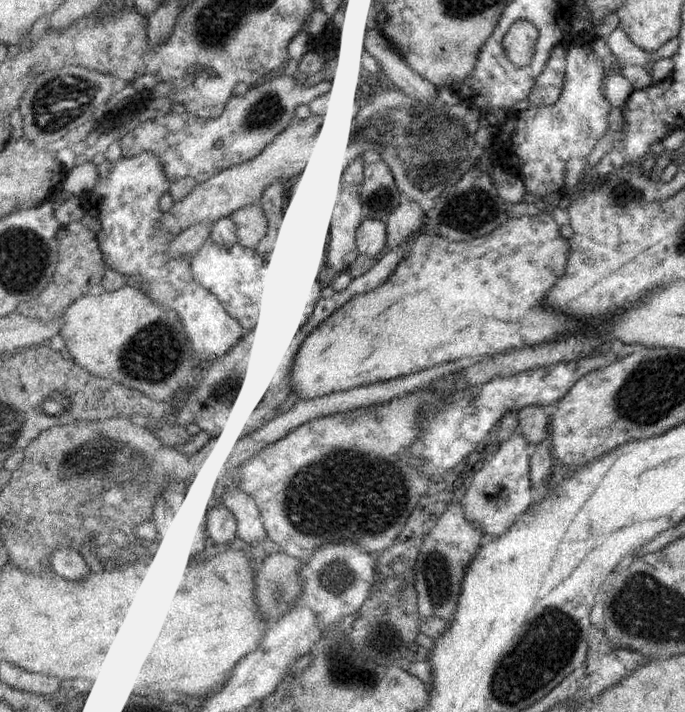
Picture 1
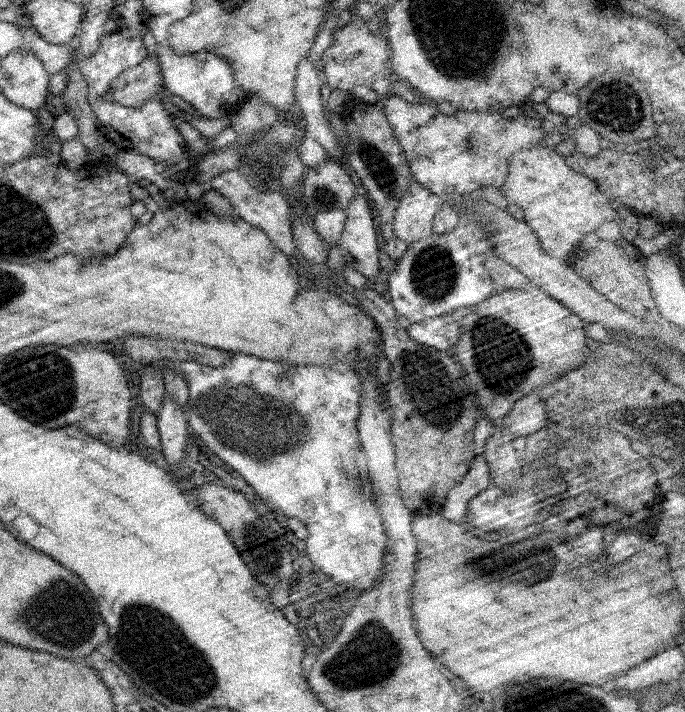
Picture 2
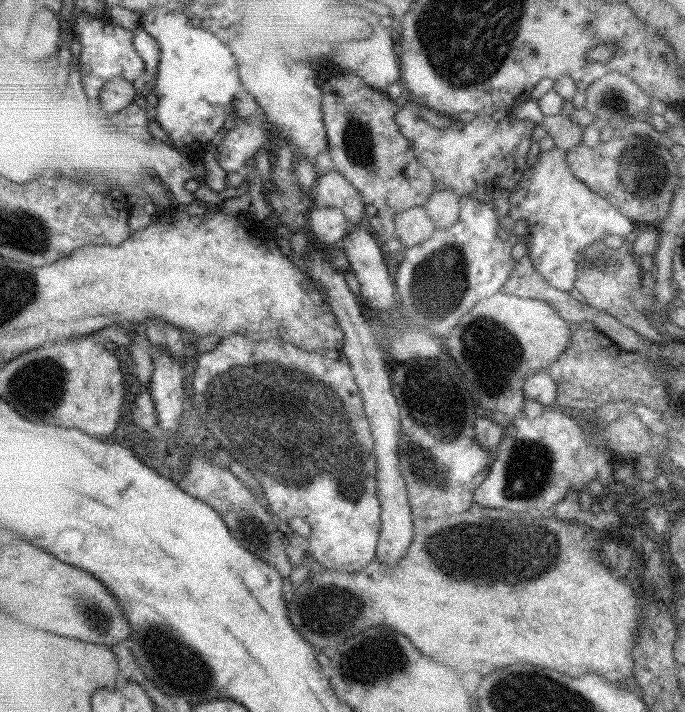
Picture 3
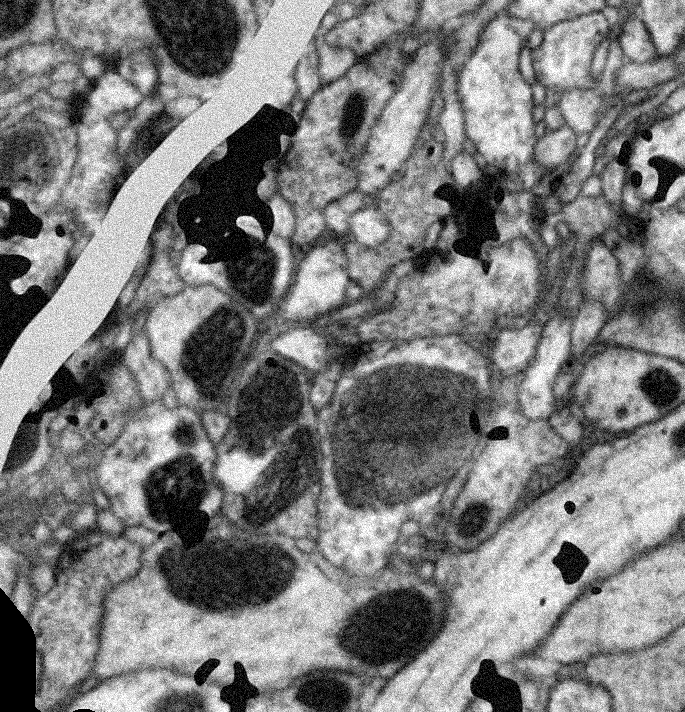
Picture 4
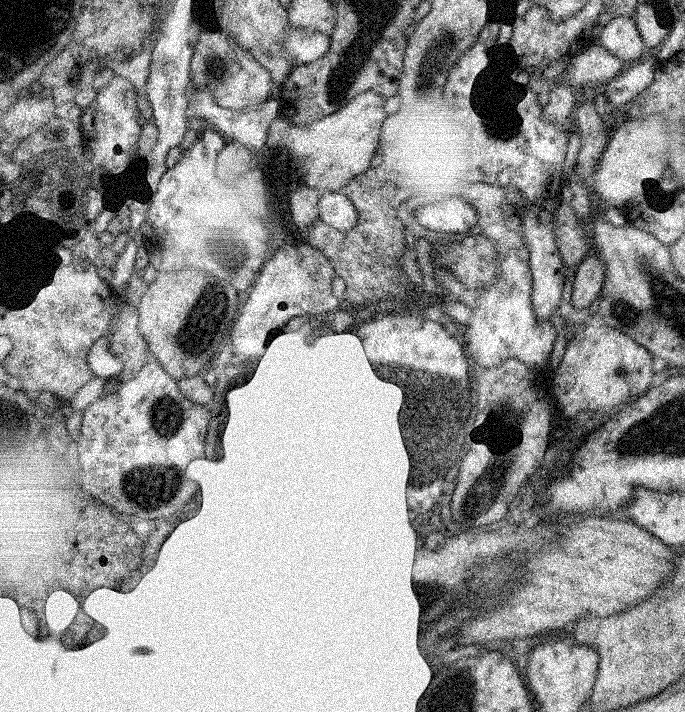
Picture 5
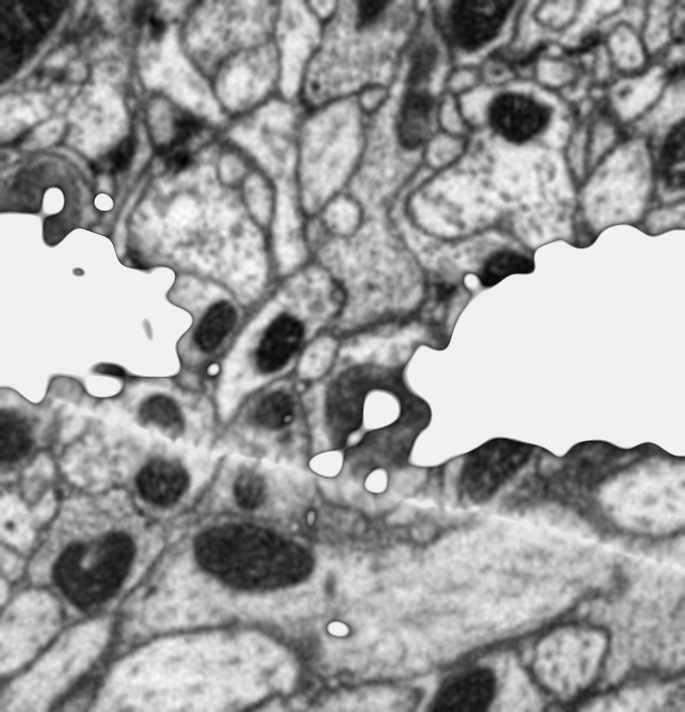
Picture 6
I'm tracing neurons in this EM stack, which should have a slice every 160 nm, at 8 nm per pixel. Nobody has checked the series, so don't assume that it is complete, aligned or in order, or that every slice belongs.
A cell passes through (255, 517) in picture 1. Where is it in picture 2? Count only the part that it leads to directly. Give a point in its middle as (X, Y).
(477, 479)

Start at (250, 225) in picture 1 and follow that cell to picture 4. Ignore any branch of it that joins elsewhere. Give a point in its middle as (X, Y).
(279, 215)

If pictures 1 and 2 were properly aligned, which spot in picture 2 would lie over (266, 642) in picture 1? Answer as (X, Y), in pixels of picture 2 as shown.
(439, 635)

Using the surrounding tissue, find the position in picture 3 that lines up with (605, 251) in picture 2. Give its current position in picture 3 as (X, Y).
(599, 256)

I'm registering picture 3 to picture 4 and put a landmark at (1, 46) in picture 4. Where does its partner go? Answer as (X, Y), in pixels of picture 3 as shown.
(664, 51)

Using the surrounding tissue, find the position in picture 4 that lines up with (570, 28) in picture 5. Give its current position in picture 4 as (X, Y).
(586, 38)

